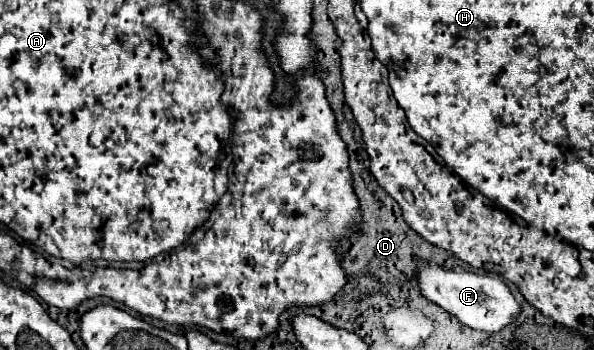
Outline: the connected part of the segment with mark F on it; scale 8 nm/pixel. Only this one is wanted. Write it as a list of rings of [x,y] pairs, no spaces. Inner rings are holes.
[[[427,261],[417,263],[417,281],[421,293],[443,307],[447,313],[457,317],[463,325],[471,329],[479,329],[485,333],[499,333],[501,329],[509,327],[515,317],[521,313],[521,305],[513,297],[511,289],[499,277],[491,277],[485,273],[467,273],[467,271],[449,271],[439,265],[429,265]]]

